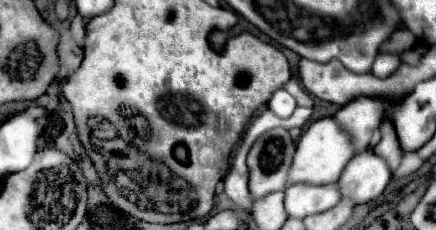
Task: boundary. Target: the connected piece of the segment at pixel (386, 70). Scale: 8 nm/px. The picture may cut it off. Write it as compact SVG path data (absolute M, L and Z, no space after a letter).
M379 54L379 56L375 58L375 62L373 62L371 72L373 72L375 76L379 76L379 78L385 78L385 76L389 76L393 70L397 70L399 64L401 64L401 60L399 60L397 54Z

